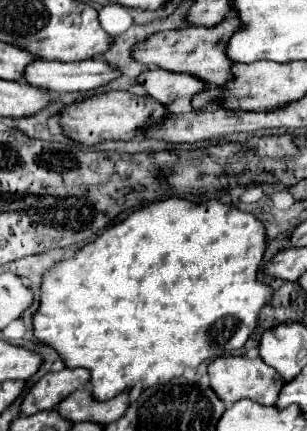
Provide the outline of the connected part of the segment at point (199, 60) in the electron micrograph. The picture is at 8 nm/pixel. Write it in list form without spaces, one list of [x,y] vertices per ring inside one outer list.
[[[237,16],[225,18],[221,24],[213,28],[199,28],[199,26],[189,26],[181,30],[165,30],[159,34],[153,34],[149,40],[145,40],[141,46],[135,46],[133,58],[139,60],[145,66],[157,64],[159,68],[171,70],[171,72],[187,72],[195,74],[197,78],[203,78],[211,86],[223,86],[231,82],[231,66],[233,62],[227,58],[227,42],[233,32],[241,28]]]

